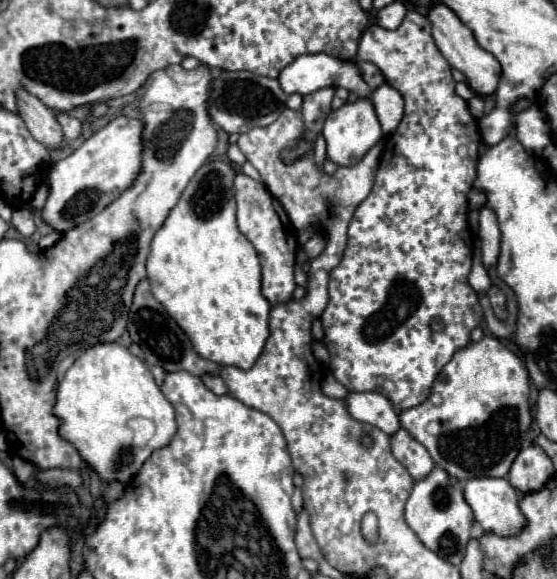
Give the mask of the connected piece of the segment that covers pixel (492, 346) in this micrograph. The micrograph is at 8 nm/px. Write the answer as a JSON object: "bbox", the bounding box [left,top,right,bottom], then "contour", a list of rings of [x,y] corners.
{"bbox":[400,335,530,481],"contour":[[[486,335],[482,337],[482,341],[470,343],[464,349],[456,351],[452,361],[434,381],[430,397],[418,407],[400,413],[400,427],[430,451],[430,457],[438,467],[448,471],[458,481],[472,477],[506,477],[530,429],[528,391],[530,379],[524,361],[510,349],[506,349],[496,337]]]}

